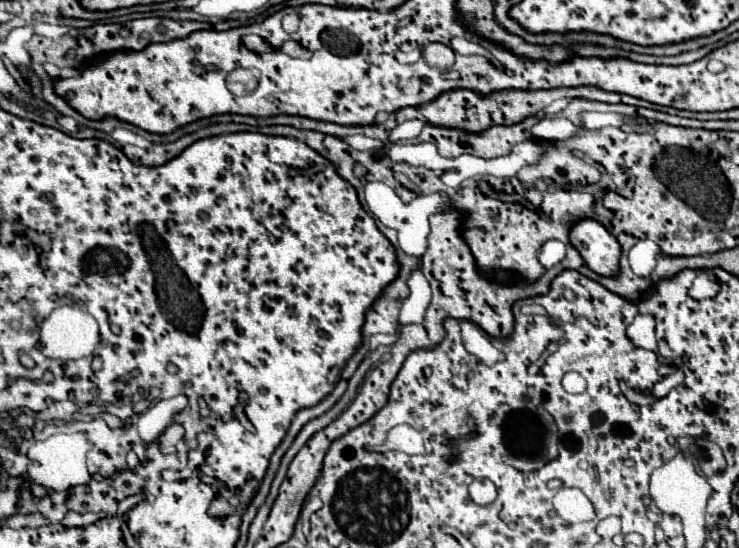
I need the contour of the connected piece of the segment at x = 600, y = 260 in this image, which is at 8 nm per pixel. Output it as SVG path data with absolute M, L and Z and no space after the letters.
M597 220L577 222L571 230L571 244L581 252L593 272L601 276L619 274L621 246Z

